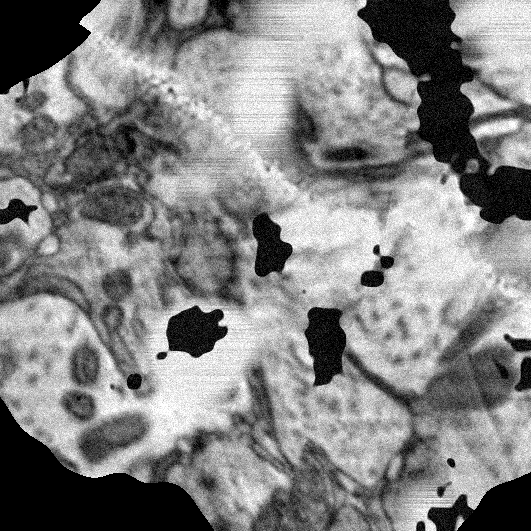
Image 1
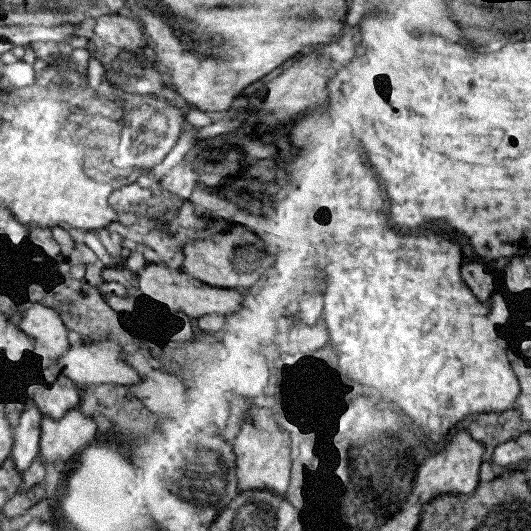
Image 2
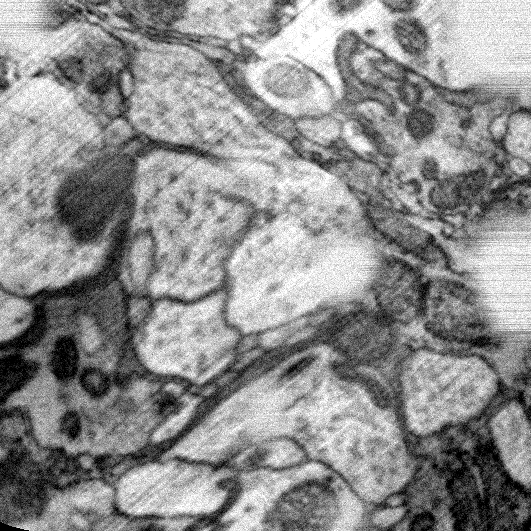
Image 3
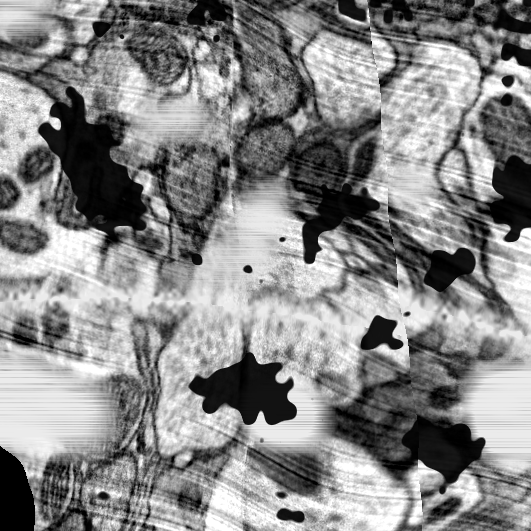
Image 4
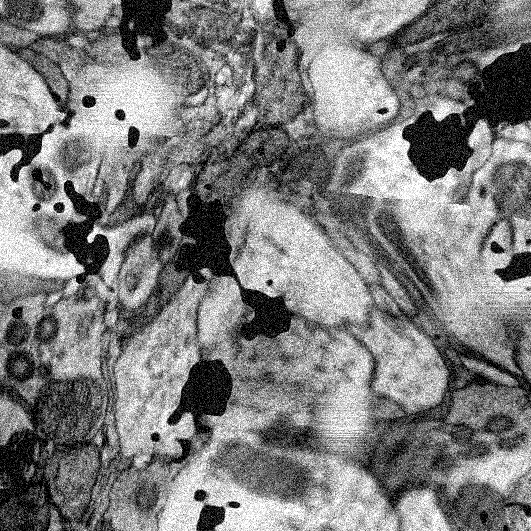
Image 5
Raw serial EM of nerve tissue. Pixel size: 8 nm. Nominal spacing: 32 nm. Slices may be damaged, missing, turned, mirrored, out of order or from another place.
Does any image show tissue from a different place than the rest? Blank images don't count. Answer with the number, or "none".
2

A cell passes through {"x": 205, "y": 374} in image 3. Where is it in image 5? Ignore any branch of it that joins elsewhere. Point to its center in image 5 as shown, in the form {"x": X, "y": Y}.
{"x": 412, "y": 368}

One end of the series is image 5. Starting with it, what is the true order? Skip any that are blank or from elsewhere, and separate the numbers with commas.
5, 4, 1, 3

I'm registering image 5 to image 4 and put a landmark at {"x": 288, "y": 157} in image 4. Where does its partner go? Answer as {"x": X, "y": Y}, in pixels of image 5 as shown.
{"x": 279, "y": 157}

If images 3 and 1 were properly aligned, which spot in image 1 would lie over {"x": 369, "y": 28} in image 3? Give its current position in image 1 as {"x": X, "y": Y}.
{"x": 118, "y": 393}

